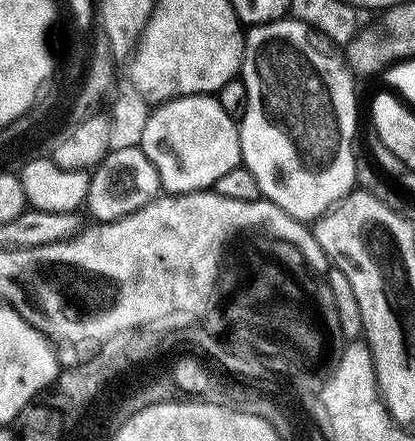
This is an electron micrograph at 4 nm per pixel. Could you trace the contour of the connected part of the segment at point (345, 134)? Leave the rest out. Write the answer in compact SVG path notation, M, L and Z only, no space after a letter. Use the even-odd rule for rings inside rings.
M296 16L276 18L273 22L253 24L245 30L245 51L243 52L243 64L239 75L241 82L247 88L247 100L245 111L239 116L239 144L241 145L241 165L251 174L257 193L271 204L279 204L283 212L287 212L293 218L309 224L325 214L343 196L347 196L350 190L357 186L357 168L359 159L353 155L353 137L357 134L357 90L353 87L355 75L346 62L344 53L319 31L313 30L308 24L303 23Z

